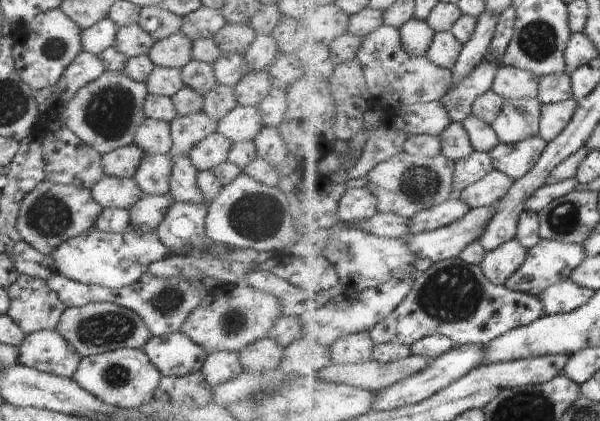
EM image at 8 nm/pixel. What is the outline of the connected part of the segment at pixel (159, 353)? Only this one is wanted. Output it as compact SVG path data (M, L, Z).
M180 332L153 336L141 349L163 377L181 377L198 372L207 355L201 346Z

